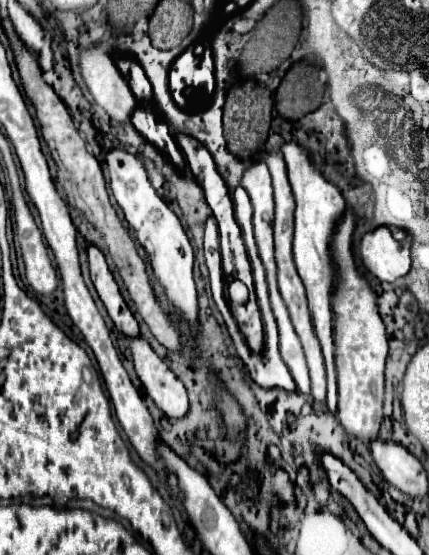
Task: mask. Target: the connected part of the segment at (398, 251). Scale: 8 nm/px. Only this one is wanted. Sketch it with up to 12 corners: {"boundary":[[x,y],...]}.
{"boundary":[[382,226],[364,234],[370,274],[394,282],[410,270],[410,236],[396,242]]}

